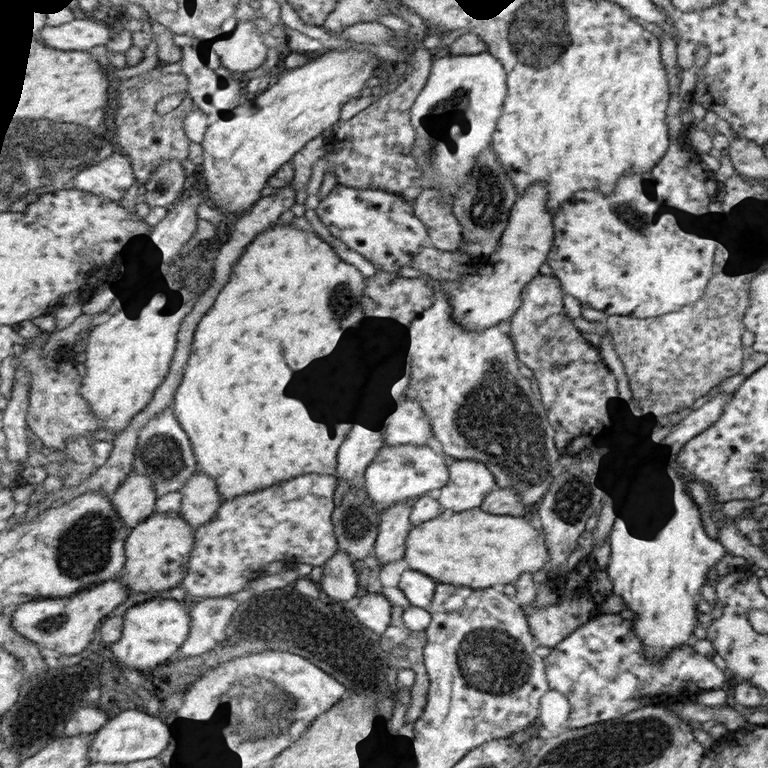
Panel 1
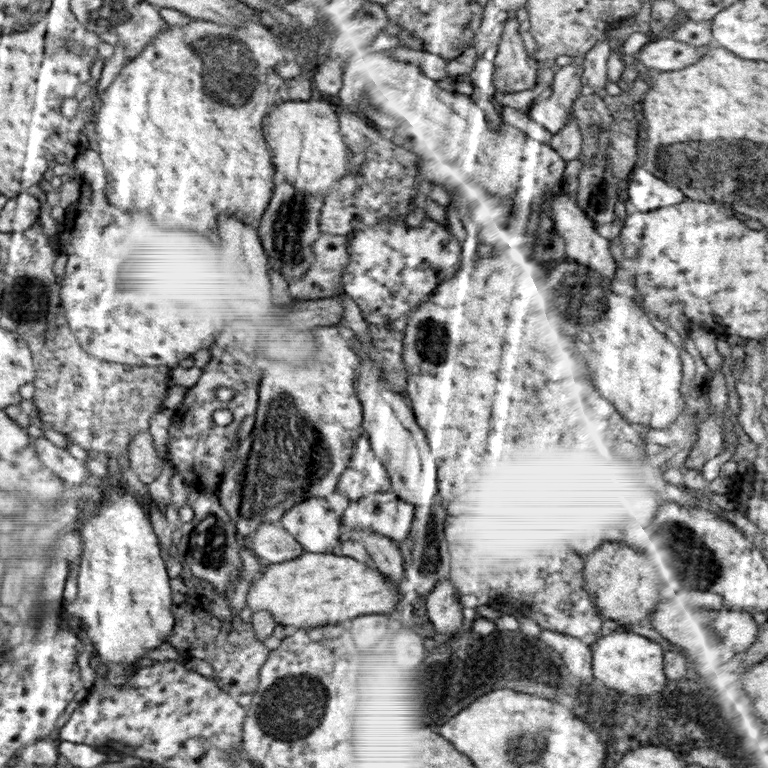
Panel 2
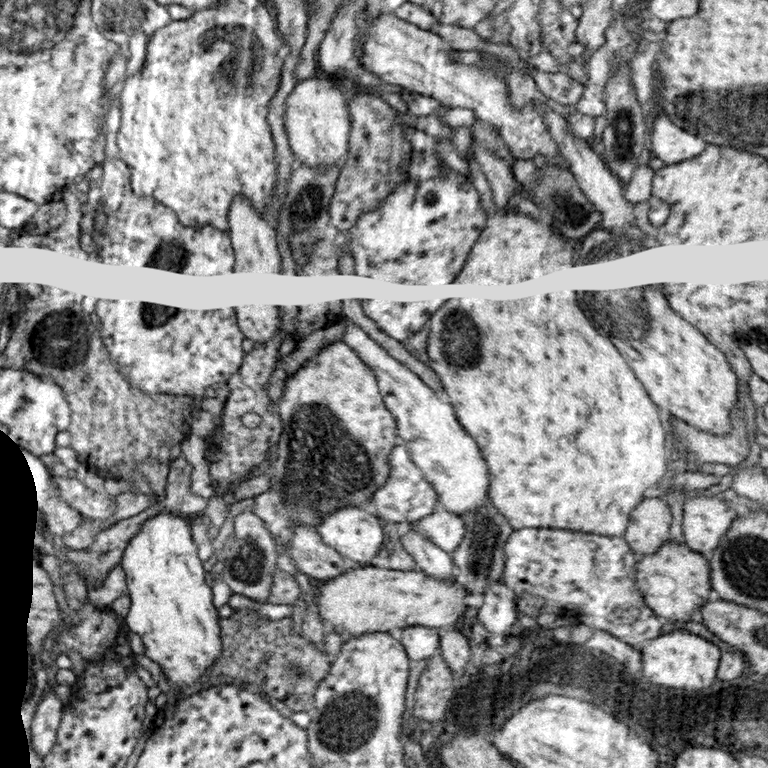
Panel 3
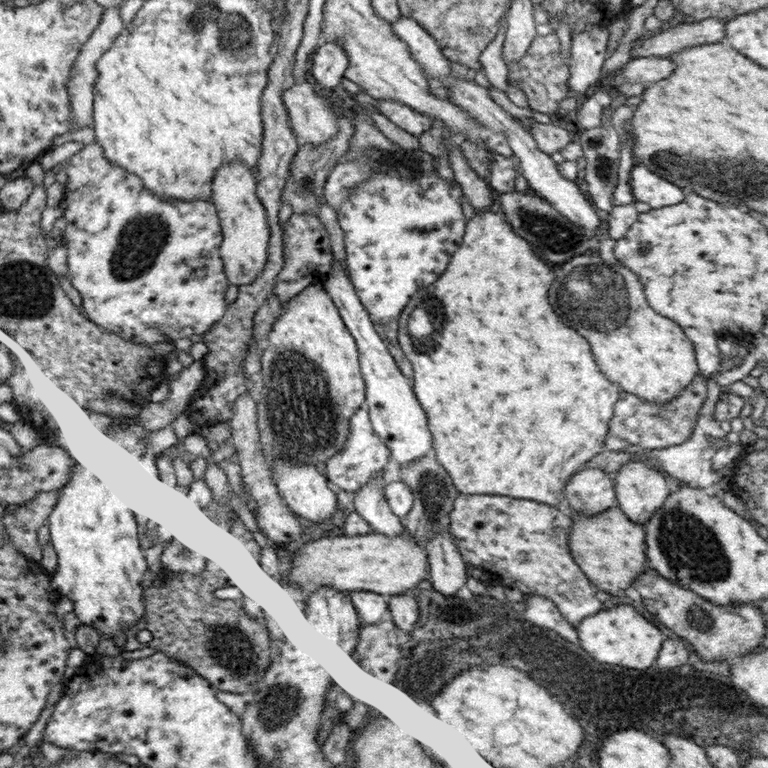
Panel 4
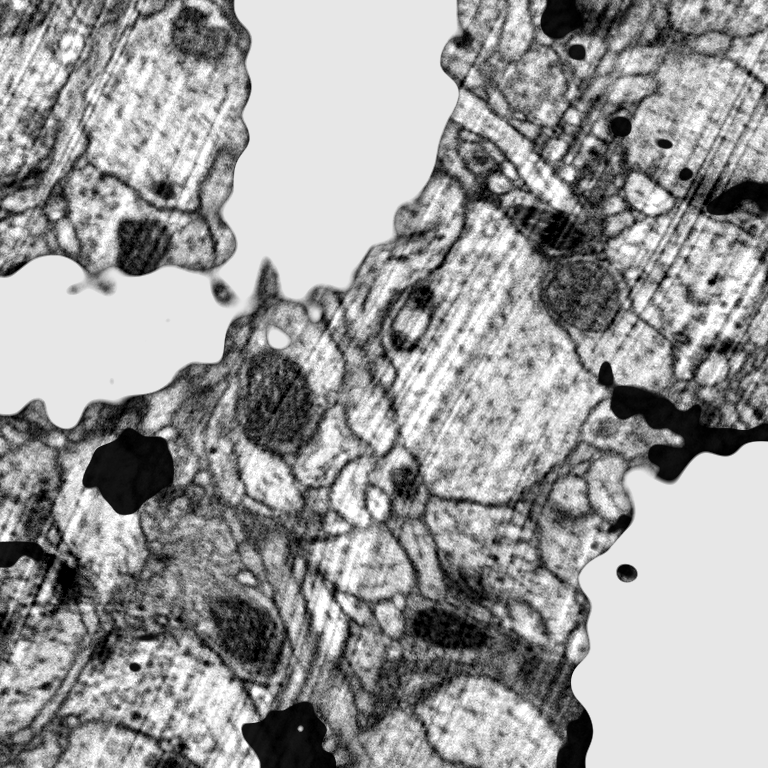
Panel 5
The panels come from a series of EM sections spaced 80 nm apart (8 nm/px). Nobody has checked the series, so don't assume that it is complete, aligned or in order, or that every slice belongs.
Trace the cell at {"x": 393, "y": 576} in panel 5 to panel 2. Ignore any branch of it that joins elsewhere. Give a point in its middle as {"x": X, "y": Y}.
{"x": 316, "y": 590}

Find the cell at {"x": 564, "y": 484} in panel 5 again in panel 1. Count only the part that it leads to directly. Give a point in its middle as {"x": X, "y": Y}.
{"x": 200, "y": 500}

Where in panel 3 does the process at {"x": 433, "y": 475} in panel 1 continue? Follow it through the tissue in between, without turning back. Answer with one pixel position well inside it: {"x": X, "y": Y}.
{"x": 444, "y": 529}

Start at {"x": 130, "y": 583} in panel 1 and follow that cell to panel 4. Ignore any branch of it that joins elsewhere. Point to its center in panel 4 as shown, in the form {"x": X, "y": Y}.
{"x": 611, "y": 551}

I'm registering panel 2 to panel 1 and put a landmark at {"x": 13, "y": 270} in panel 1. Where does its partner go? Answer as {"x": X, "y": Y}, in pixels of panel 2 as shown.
{"x": 753, "y": 286}

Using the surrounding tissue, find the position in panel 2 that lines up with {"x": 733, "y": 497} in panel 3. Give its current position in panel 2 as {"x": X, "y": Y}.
{"x": 656, "y": 478}

